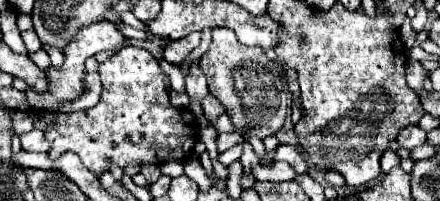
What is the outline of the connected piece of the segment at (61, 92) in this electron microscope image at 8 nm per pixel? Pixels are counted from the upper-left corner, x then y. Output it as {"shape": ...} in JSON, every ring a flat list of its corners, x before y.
{"shape":[[96,22,94,26,86,26,86,28,82,28,72,40,70,40,70,46,66,46,66,50,64,50,64,66,58,70,58,68,54,68,54,66,50,66,50,70,46,72,46,76,48,76,48,82,50,82,50,90,46,92,46,94,34,94,34,90,26,90,26,98,28,98,28,102,30,102,30,106,34,108,34,110,52,110,52,108,56,108,58,104,62,104,64,100,72,100,72,98,76,98,78,96,78,92,82,92,82,82,84,82,84,74,86,74,86,70,84,70,84,62,86,62,86,58,90,58,90,56,94,56,96,52,102,52,102,50,114,50,114,52,118,52,126,42,128,42,130,38,126,38,120,30,118,30,118,26,114,24,114,22]]}

